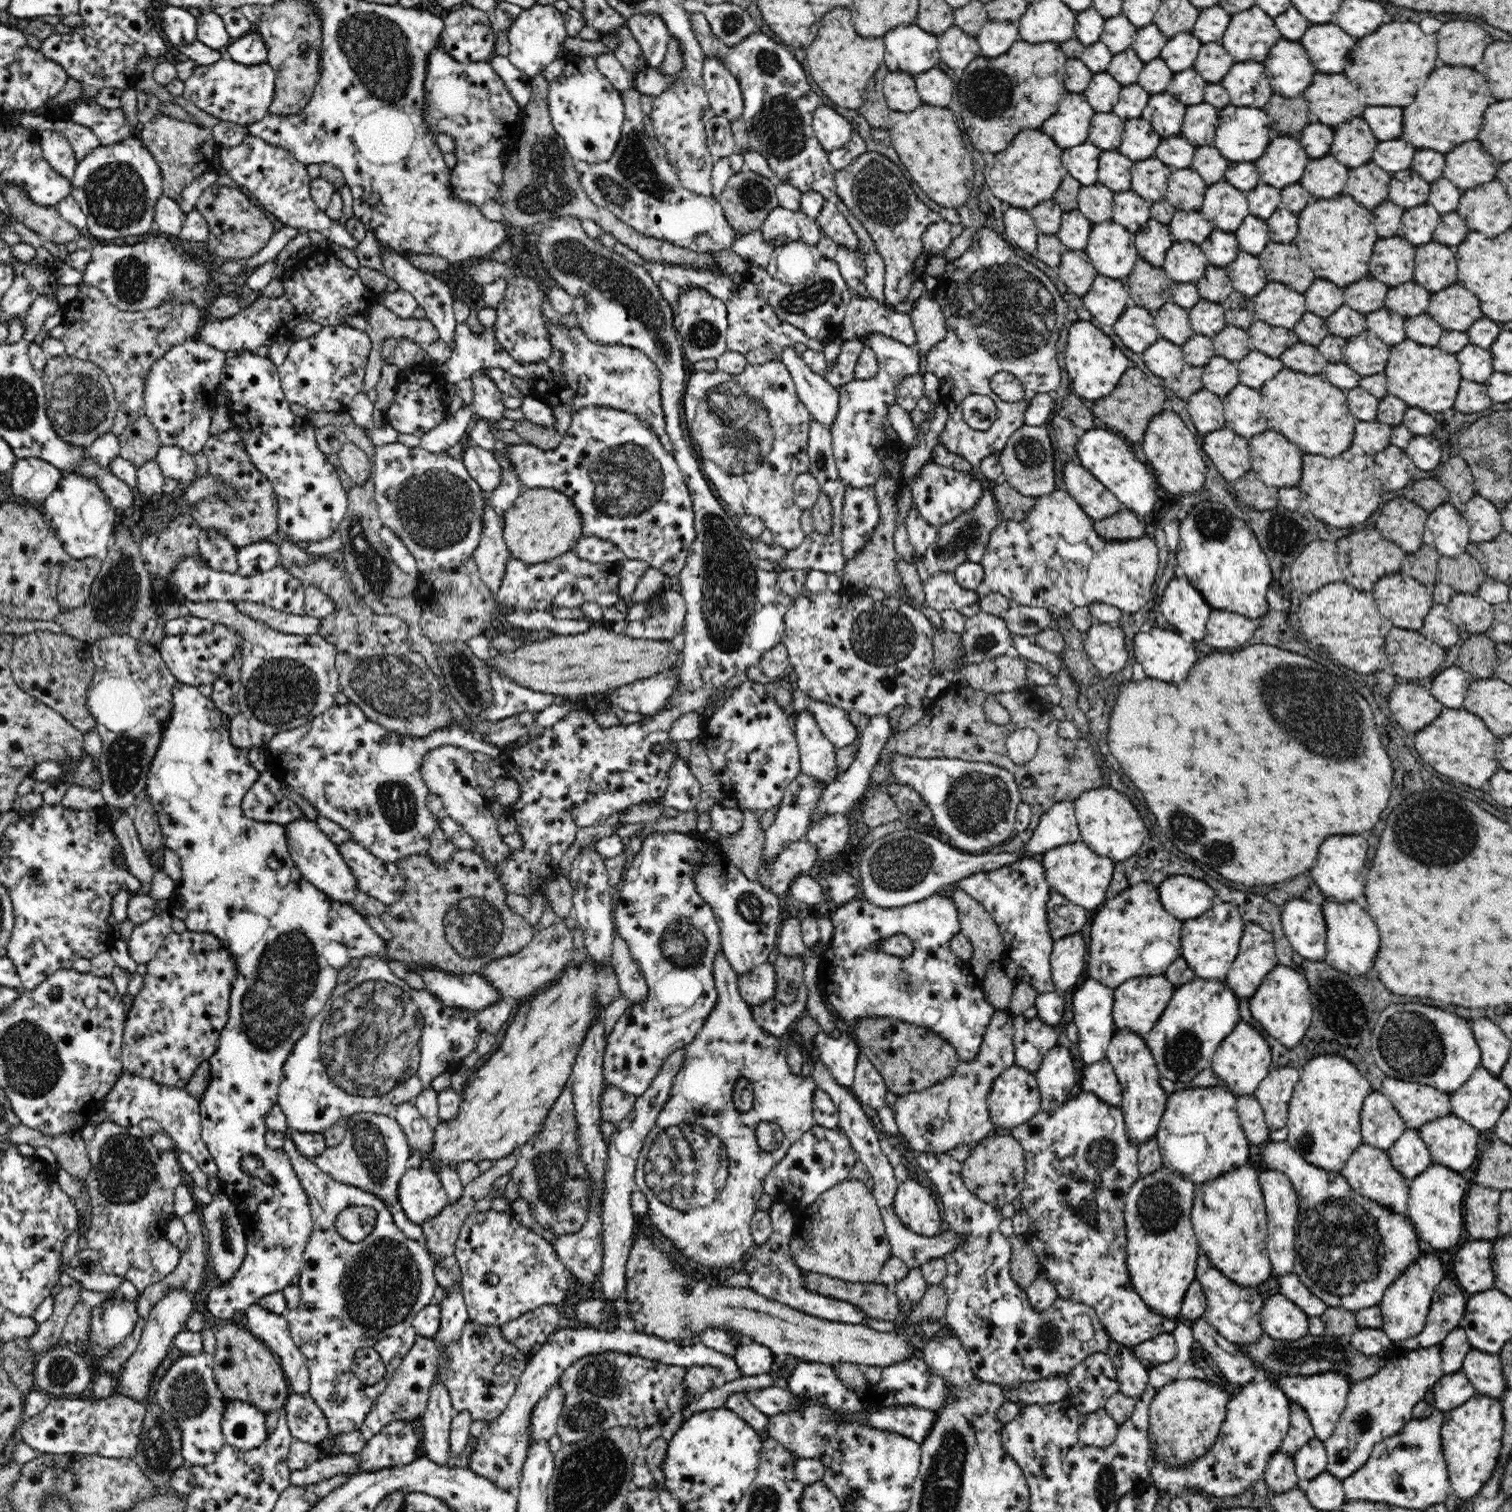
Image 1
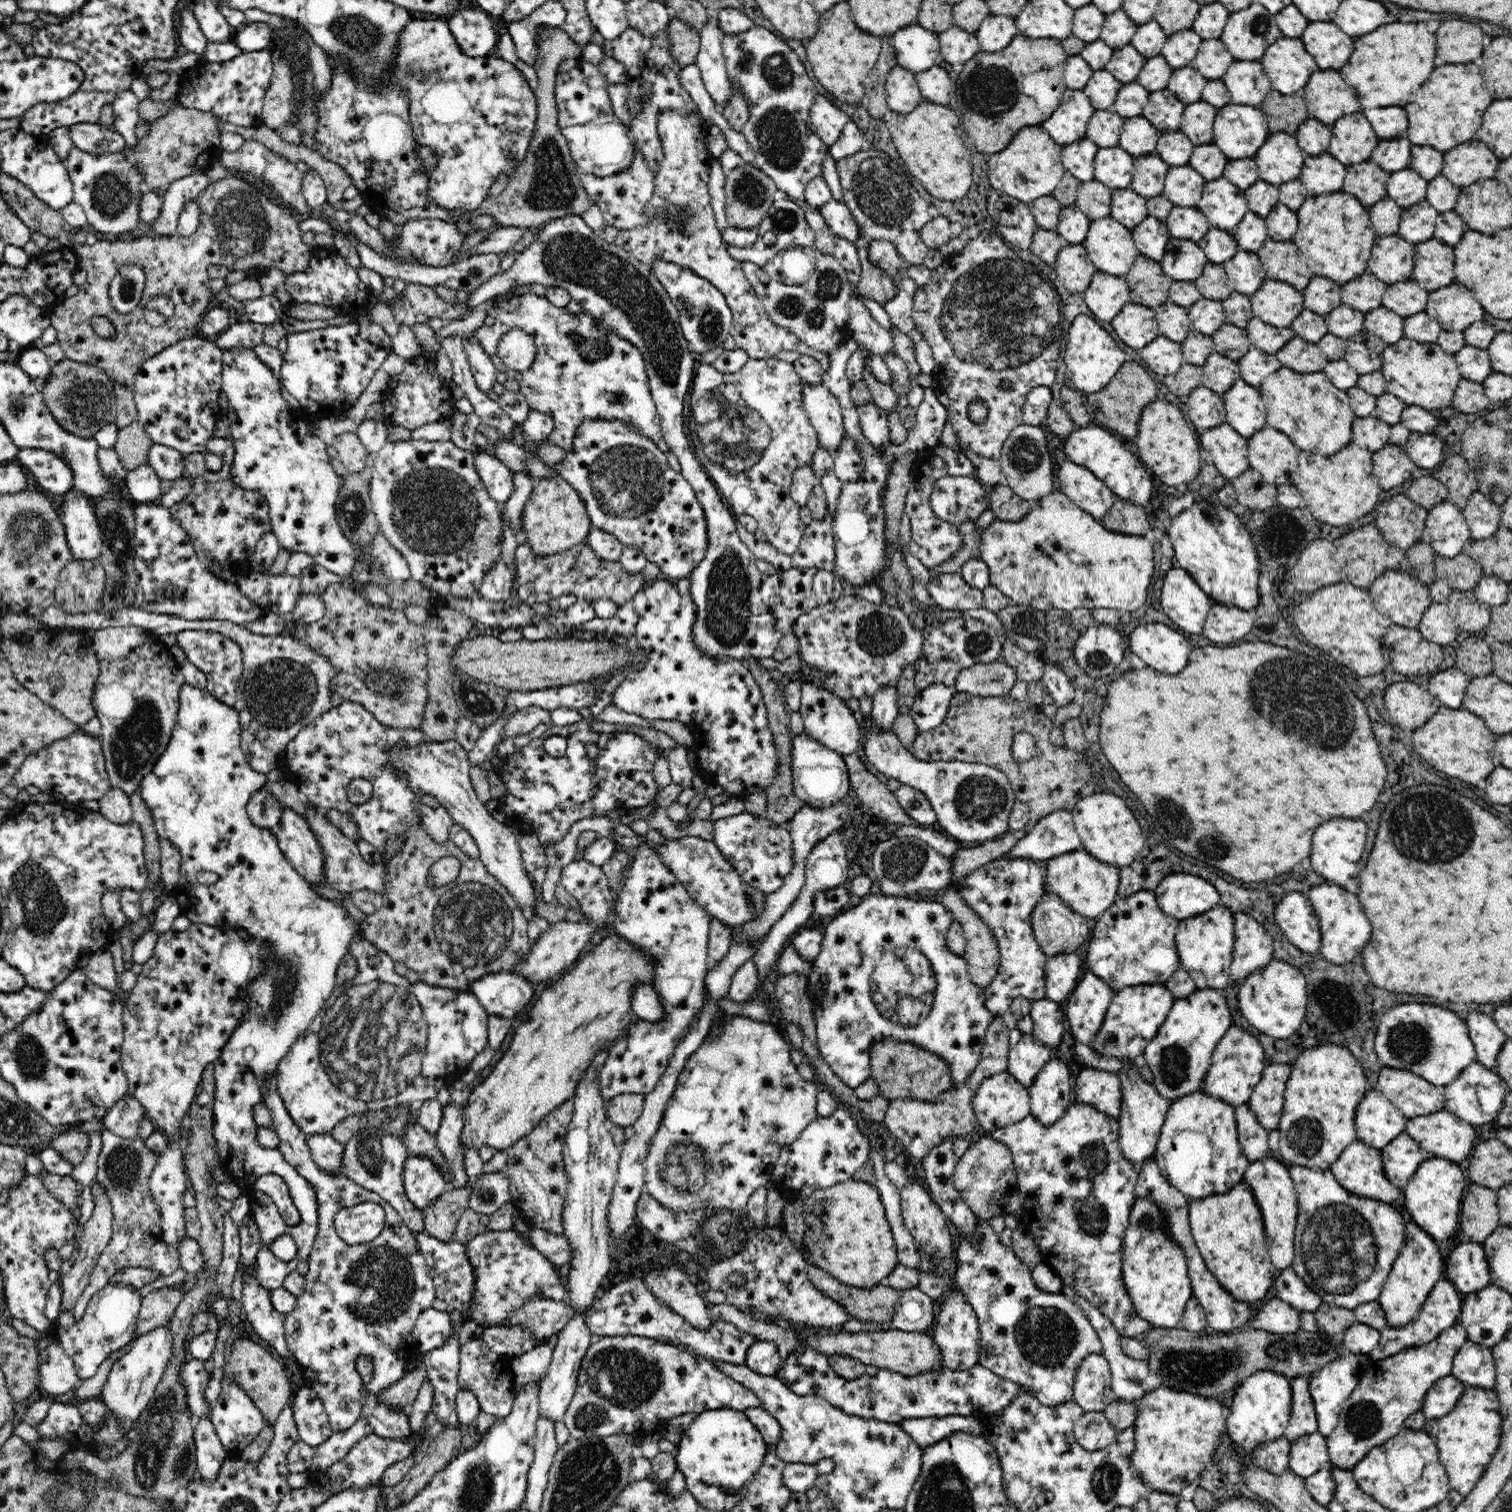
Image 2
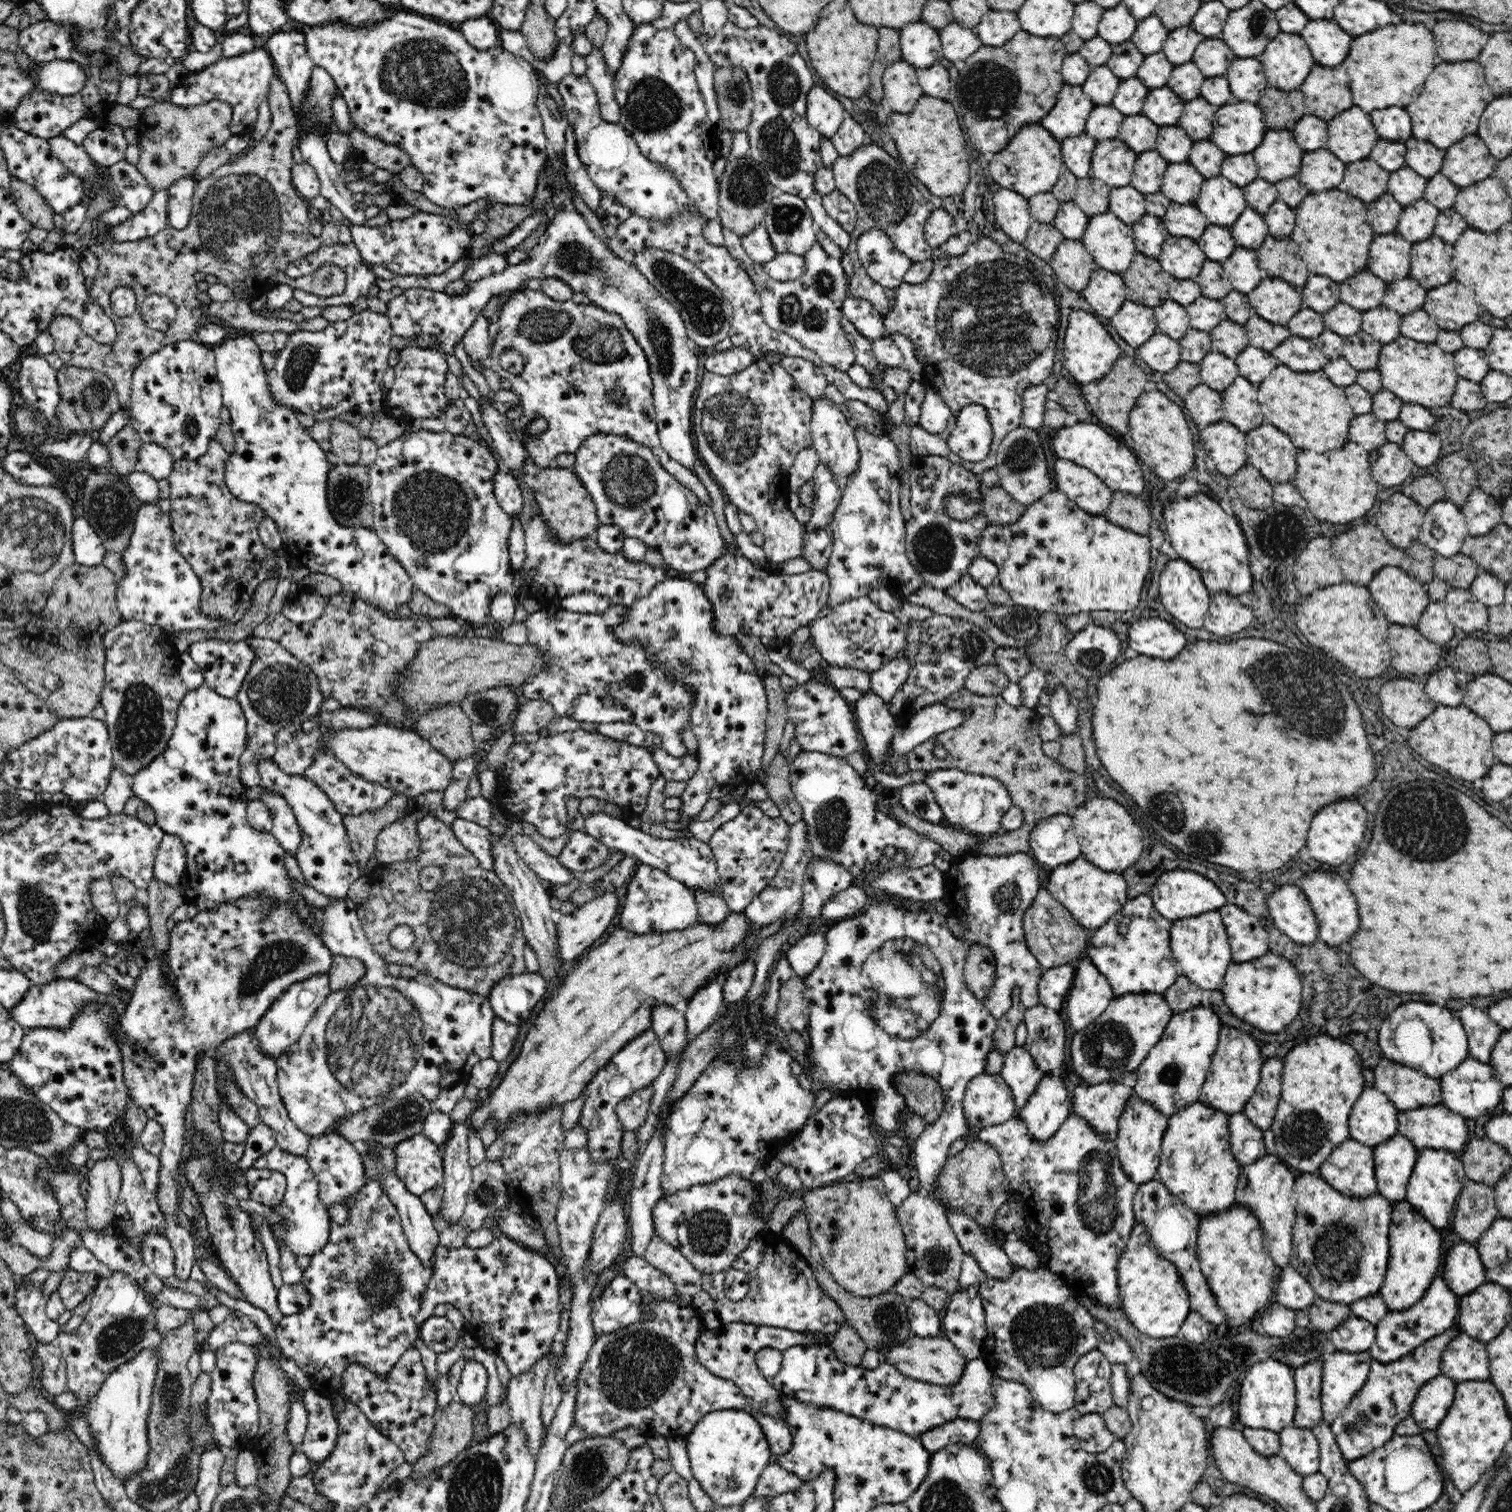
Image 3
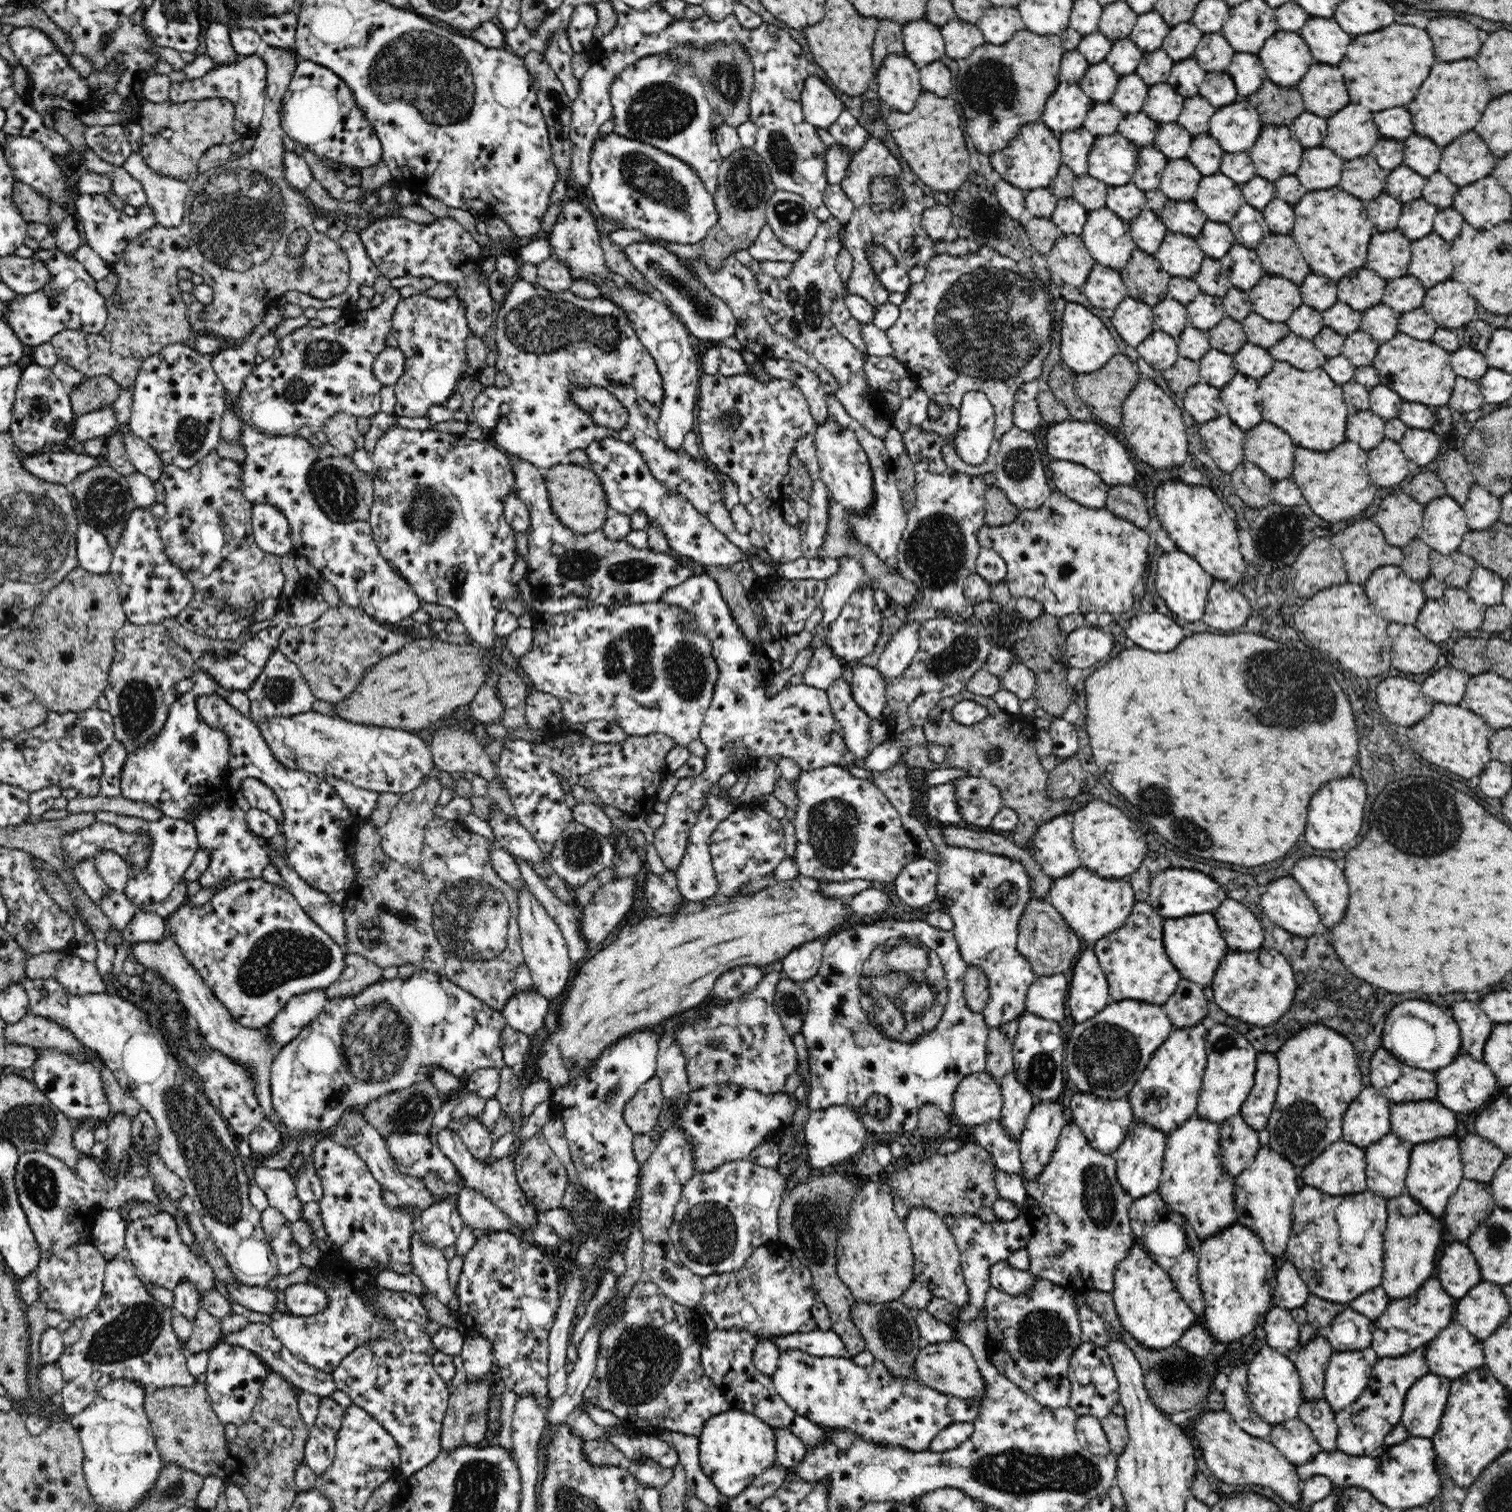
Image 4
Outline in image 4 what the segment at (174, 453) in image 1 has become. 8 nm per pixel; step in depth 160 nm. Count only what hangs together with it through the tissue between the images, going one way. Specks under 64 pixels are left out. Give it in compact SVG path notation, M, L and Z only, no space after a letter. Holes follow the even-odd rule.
M132 432L126 433L123 436L123 441L125 442L128 456L136 470L153 481L159 480L165 464L154 448Z

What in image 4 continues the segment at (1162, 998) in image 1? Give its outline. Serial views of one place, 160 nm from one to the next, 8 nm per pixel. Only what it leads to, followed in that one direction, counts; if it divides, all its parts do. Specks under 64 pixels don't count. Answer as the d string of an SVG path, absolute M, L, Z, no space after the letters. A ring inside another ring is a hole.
M1142 1000L1110 1001L1096 1016L1073 1027L1066 1039L1068 1078L1078 1091L1117 1100L1132 1090L1154 1050L1174 1026L1160 1004Z

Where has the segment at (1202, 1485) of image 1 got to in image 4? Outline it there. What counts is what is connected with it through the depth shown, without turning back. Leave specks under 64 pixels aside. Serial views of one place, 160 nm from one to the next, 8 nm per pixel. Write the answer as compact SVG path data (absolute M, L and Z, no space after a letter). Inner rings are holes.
M1267 1344L1262 1347L1249 1361L1247 1379L1250 1402L1252 1403L1252 1407L1254 1407L1254 1411L1260 1415L1262 1420L1274 1426L1282 1424L1285 1420L1290 1420L1299 1416L1298 1409L1303 1403L1300 1377L1294 1363L1288 1356L1284 1355L1282 1351L1275 1350Z

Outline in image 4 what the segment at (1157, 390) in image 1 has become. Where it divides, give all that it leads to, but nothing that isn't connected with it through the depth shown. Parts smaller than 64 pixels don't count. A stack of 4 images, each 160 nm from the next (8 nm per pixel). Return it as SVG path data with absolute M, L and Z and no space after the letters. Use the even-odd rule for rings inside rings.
M1118 353L1096 372L1090 374L1079 374L1074 379L1074 388L1078 398L1081 398L1089 407L1094 416L1100 416L1102 422L1110 426L1123 426L1122 405L1130 391L1139 383L1138 368L1130 357Z

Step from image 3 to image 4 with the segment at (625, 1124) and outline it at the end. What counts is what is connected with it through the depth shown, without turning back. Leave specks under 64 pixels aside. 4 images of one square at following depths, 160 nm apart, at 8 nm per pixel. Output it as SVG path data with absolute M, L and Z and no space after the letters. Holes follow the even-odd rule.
M654 1075L624 1104L622 1119L634 1134L650 1134L664 1102L660 1079Z

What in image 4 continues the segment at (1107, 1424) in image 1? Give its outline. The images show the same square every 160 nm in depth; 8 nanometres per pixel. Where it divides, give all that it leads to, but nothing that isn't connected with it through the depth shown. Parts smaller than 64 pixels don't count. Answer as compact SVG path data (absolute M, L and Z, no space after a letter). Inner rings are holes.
M1079 1416L1075 1427L1077 1441L1088 1453L1101 1457L1111 1455L1110 1441L1107 1439L1100 1418Z

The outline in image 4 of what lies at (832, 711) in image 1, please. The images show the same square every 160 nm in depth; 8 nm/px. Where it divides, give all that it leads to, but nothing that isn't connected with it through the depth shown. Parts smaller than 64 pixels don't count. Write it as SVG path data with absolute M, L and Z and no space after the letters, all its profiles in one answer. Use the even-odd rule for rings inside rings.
M704 572L701 575L692 575L678 586L668 588L660 601L668 605L676 605L682 608L684 620L680 620L680 625L688 633L698 633L710 639L712 647L712 657L718 665L718 678L716 678L712 701L699 733L700 740L708 750L705 758L705 770L698 774L683 778L678 781L672 796L667 800L666 820L654 834L654 846L658 856L663 860L667 870L677 871L682 857L684 856L686 845L692 836L692 828L698 824L698 817L702 807L705 805L706 797L710 794L711 788L719 782L719 779L726 773L734 771L734 774L748 774L749 769L756 766L759 760L766 757L790 758L802 771L817 770L829 765L838 764L846 756L848 747L844 742L842 725L836 721L832 707L830 707L830 697L828 690L816 689L809 685L801 685L795 689L782 690L778 692L776 698L768 697L766 693L769 688L769 676L772 675L771 662L765 651L754 647L742 632L738 631L736 623L730 613L730 607L722 599L718 583L712 576L708 577Z

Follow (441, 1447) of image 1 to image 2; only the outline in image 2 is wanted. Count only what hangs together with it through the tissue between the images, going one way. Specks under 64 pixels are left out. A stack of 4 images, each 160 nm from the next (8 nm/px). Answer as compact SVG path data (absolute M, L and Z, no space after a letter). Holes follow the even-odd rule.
M450 1319L450 1336L442 1346L432 1348L423 1354L422 1365L432 1387L432 1410L442 1428L454 1418L456 1399L459 1393L457 1379L461 1346L459 1339L462 1320Z

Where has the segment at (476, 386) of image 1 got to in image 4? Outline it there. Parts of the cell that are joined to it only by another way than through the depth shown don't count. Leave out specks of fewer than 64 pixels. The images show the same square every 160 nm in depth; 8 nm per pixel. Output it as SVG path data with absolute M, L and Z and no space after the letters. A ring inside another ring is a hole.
M386 216L372 219L370 225L364 229L355 229L361 238L368 257L377 266L379 273L387 277L401 278L404 276L414 276L418 279L432 278L435 281L452 283L456 287L456 297L461 298L465 304L466 318L472 335L478 338L486 338L488 332L492 332L494 324L494 301L490 296L486 277L481 274L482 262L485 261L483 248L481 248L472 238L471 234L465 230L456 220L451 217L437 218L435 222L420 224L412 222L406 218Z

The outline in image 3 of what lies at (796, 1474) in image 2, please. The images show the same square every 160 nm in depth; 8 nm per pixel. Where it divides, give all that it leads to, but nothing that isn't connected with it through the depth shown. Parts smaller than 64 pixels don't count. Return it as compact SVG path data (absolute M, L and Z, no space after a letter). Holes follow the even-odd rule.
M773 1460L762 1471L753 1494L756 1496L775 1497L782 1493L794 1492L803 1484L804 1480L793 1472L788 1472Z

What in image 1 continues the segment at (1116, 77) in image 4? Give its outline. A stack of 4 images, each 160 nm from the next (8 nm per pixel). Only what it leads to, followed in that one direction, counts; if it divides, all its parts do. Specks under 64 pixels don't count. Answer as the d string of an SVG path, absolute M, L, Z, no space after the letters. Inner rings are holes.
M1107 72L1093 73L1090 84L1083 95L1096 113L1109 113L1119 101L1122 87L1123 85Z

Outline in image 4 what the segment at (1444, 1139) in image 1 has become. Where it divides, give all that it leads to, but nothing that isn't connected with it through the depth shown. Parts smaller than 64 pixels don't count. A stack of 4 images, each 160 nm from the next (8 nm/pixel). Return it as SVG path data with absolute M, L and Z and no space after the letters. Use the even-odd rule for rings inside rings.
M1436 1099L1393 1103L1390 1114L1391 1132L1413 1145L1454 1137L1457 1133L1457 1113Z

